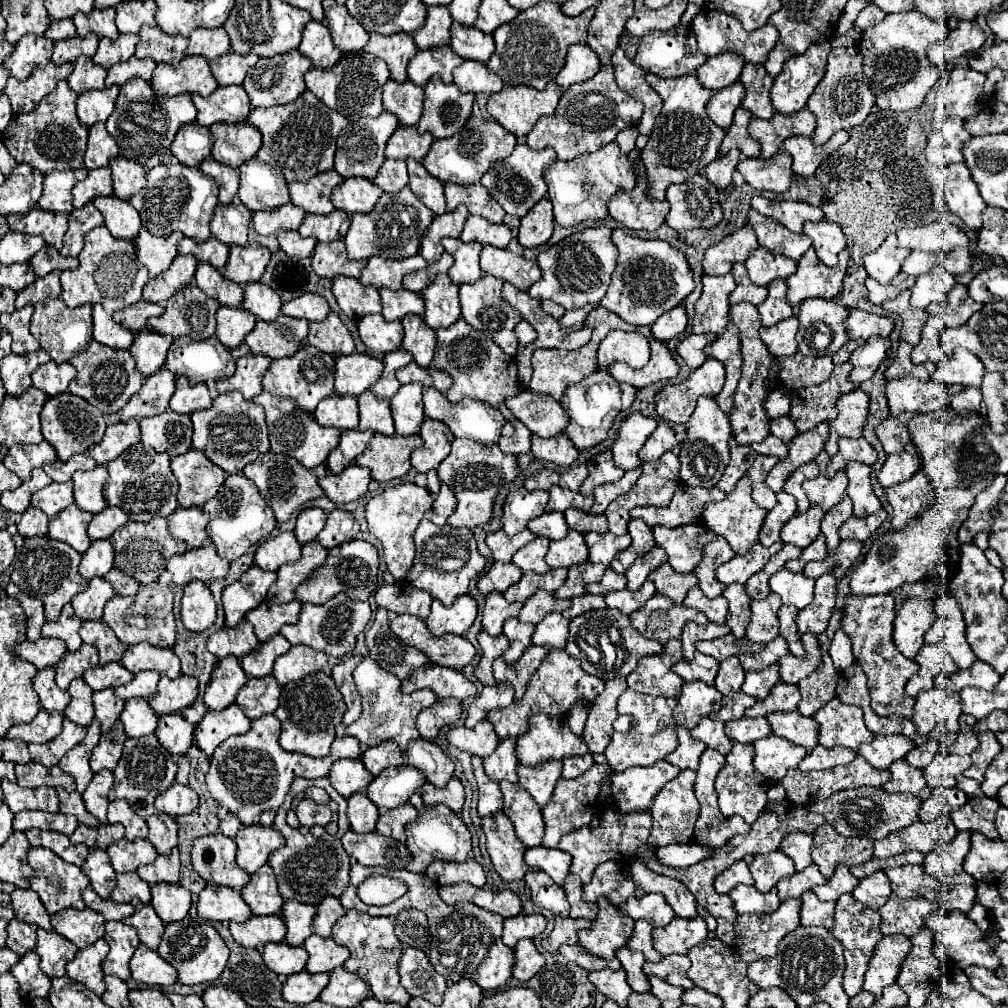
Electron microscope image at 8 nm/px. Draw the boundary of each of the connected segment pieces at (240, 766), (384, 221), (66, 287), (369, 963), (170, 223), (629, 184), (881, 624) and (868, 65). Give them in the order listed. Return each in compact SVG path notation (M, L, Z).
M263 715L251 721L251 729L247 733L223 741L223 745L219 745L211 757L211 765L205 775L209 793L219 805L225 805L231 813L235 813L243 825L253 825L259 821L259 815L265 809L279 809L295 777L327 777L337 759L357 759L361 755L359 741L355 741L355 737L337 737L331 745L331 753L323 759L287 753L277 743L279 733L279 719L275 715Z
M403 187L399 193L383 193L375 209L367 215L353 213L351 227L345 235L347 253L351 259L369 259L381 255L385 259L405 259L419 251L423 233L433 221L433 211L427 209L409 187Z
M95 227L85 235L85 247L79 253L79 267L61 271L63 301L67 307L79 307L85 303L99 303L111 315L127 305L141 301L143 285L147 283L147 267L139 263L131 241L115 239L105 227Z
M347 911L333 927L333 941L339 945L349 947L351 957L345 961L345 969L359 975L371 989L373 997L377 1001L385 1001L385 1003L399 1003L399 1005L407 1005L411 995L405 991L405 987L399 981L399 959L403 955L403 947L401 941L395 937L393 933L393 925L387 917L371 917L367 913L359 913L359 911Z
M171 163L171 165L153 167L147 175L147 185L139 193L135 193L129 199L129 203L139 211L143 227L149 233L165 237L165 235L171 235L173 231L181 231L185 237L191 237L195 241L207 241L211 237L209 223L211 223L211 217L213 217L213 209L219 201L217 201L215 181L211 181L211 177L205 177L199 167L185 167L185 165L179 165L179 163Z
M613 141L593 153L579 155L571 161L555 161L545 173L549 187L549 197L553 203L553 217L561 227L591 225L601 223L607 213L607 201L617 191L631 191L635 187L635 173L629 157L621 153L619 145Z
M849 593L841 607L841 631L851 637L853 657L861 665L863 673L869 679L871 693L871 709L877 715L899 715L911 717L915 699L907 697L905 683L917 671L917 663L913 659L903 657L893 645L893 619L895 619L895 601L891 595L873 595L873 597L857 597Z
M905 11L905 13L887 13L885 19L881 23L877 23L875 27L867 29L861 33L861 53L863 53L863 71L865 71L865 77L871 85L871 91L875 95L875 103L881 107L881 109L889 109L889 111L909 111L909 109L915 109L923 103L925 95L933 89L933 85L937 83L941 71L937 65L931 63L929 55L927 55L927 49L933 45L933 43L939 43L947 37L947 23L945 21L935 21L935 19L929 19L925 17L923 13L917 13L917 11Z

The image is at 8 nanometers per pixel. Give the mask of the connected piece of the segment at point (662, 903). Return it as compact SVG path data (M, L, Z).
M647 893L645 897L629 897L629 901L625 901L621 905L621 909L631 917L631 919L645 919L649 921L653 927L665 927L669 925L669 921L675 917L671 905L665 901L663 895L651 895Z

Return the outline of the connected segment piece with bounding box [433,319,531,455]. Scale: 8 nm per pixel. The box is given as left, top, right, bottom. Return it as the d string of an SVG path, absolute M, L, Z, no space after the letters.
M457 319L449 329L439 329L437 331L437 349L433 357L433 365L439 371L445 371L453 377L451 389L445 393L449 401L459 401L463 397L487 401L491 407L499 409L505 419L515 427L515 435L511 437L501 437L499 447L503 453L519 455L519 453L529 453L531 449L531 431L517 421L517 417L511 415L511 411L505 407L505 397L513 397L519 387L517 387L517 367L513 359L507 359L507 355L493 343L489 335L483 331L473 329L465 319Z

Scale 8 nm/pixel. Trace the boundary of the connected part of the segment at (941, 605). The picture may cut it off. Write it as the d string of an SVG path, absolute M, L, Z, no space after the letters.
M939 597L935 601L935 623L925 633L925 641L943 643L959 669L967 669L977 661L965 639L963 613L953 597Z

